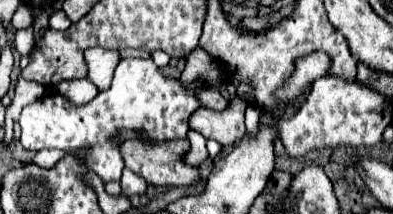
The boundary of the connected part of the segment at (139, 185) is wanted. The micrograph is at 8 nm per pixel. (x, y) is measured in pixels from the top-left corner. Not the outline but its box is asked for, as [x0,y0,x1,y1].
[121,169,147,197]

